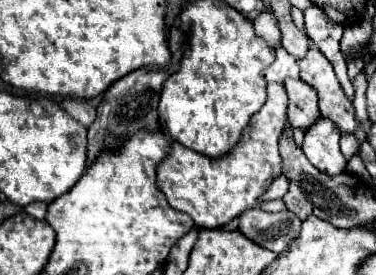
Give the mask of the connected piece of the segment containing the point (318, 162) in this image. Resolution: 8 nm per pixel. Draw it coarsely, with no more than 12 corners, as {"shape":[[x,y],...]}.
{"shape":[[319,117],[303,139],[307,159],[327,175],[347,163],[339,151],[341,131]]}

